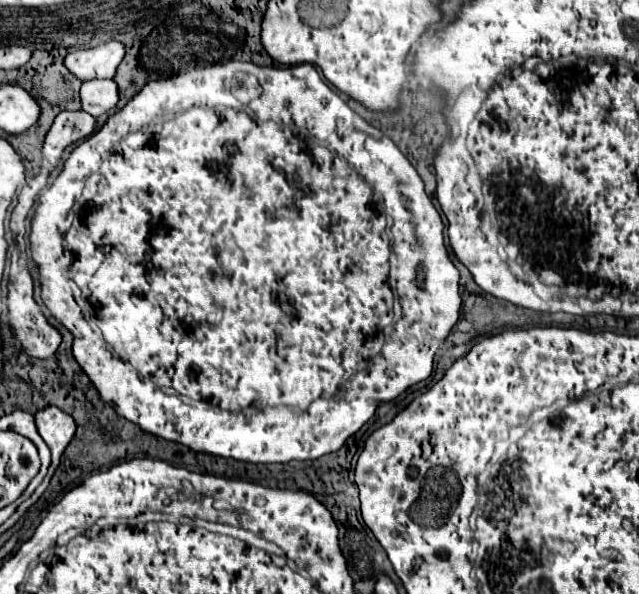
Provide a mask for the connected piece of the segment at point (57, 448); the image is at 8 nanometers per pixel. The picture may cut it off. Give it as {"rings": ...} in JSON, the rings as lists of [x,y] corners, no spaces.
{"rings":[[[47,406],[47,408],[39,410],[35,414],[35,424],[37,424],[39,434],[43,436],[43,440],[51,448],[51,454],[53,454],[51,468],[55,472],[55,468],[59,466],[61,454],[65,452],[65,448],[69,446],[69,442],[75,436],[77,424],[69,414],[65,414],[57,406]]]}

